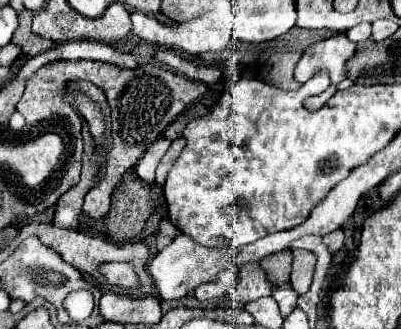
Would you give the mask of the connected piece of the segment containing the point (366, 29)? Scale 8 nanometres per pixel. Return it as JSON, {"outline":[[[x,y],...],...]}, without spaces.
{"outline":[[[360,23],[360,25],[352,27],[352,29],[348,29],[346,35],[348,35],[348,39],[354,41],[354,43],[368,41],[368,39],[372,37],[372,25],[370,25],[370,23]]]}

